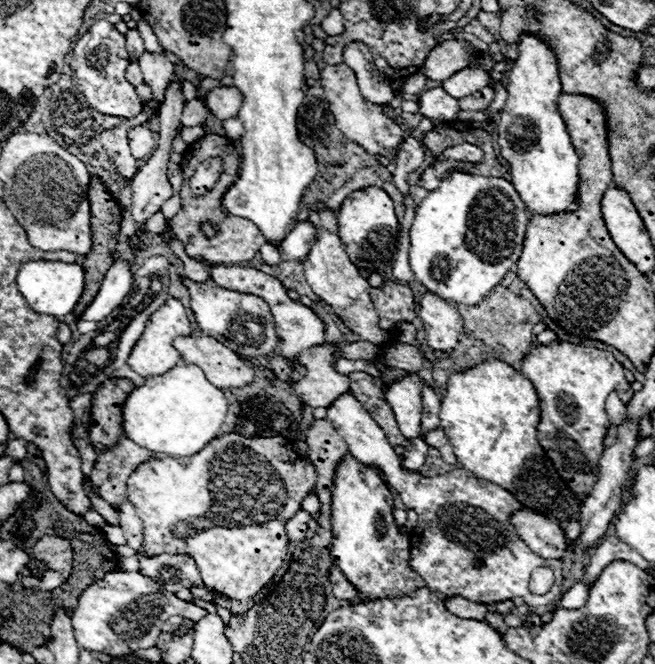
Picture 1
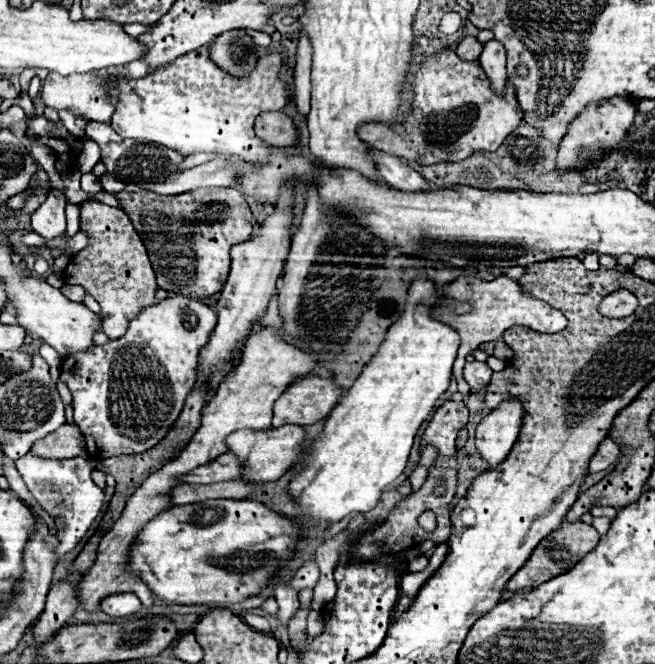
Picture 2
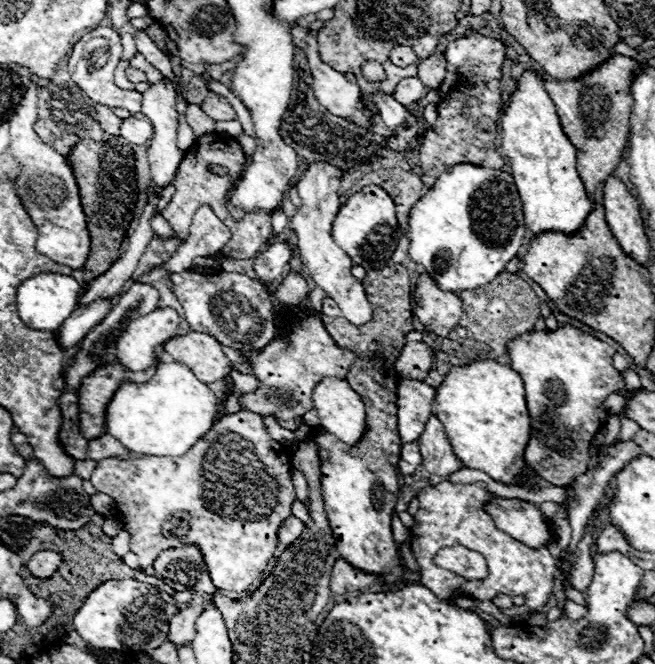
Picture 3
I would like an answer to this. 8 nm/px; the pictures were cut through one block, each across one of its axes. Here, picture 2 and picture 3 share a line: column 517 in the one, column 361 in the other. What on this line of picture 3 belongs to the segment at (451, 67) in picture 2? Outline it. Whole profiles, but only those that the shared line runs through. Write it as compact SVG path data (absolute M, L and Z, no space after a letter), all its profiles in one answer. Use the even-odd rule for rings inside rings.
M308 32L306 36L306 58L308 58L308 64L310 64L310 70L312 70L312 90L314 90L314 96L318 98L318 102L334 116L340 116L360 128L366 128L366 130L372 130L372 118L374 114L362 104L360 100L360 86L356 82L356 76L354 74L342 74L342 72L336 72L332 70L328 64L324 64L320 60L320 54L318 54L318 40L316 40L316 32Z

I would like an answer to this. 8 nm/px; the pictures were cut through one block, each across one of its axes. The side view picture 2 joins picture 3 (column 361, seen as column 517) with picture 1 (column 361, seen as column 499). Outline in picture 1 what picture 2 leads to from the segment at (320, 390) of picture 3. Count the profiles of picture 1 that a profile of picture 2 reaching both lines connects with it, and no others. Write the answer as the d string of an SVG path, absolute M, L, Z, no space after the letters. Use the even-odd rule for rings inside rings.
M346 392L338 396L328 406L328 416L348 444L348 452L364 466L374 466L390 490L398 492L402 502L416 510L418 526L410 534L410 566L416 574L420 574L438 598L462 596L472 602L492 604L504 602L514 596L526 598L528 606L546 606L550 604L562 588L562 562L544 560L536 556L524 540L516 534L516 528L510 522L510 516L524 506L512 498L512 494L504 488L498 488L492 482L472 478L464 468L454 468L448 474L440 474L434 478L426 478L416 470L406 470L402 466L400 456L394 452L390 442L386 440L384 430L372 420L368 412L356 402L356 398ZM548 566L556 574L556 582L548 594L532 594L530 592L530 574L534 568Z

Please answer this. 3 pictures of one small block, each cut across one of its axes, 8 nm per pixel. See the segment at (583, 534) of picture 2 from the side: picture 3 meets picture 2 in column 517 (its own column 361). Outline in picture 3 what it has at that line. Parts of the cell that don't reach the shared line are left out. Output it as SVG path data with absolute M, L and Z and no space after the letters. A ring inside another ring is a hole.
M338 558L332 570L332 576L330 576L330 590L334 594L346 594L354 590L364 590L372 586L374 582L376 582L376 576L360 572L352 568L348 562L344 562L342 558Z

